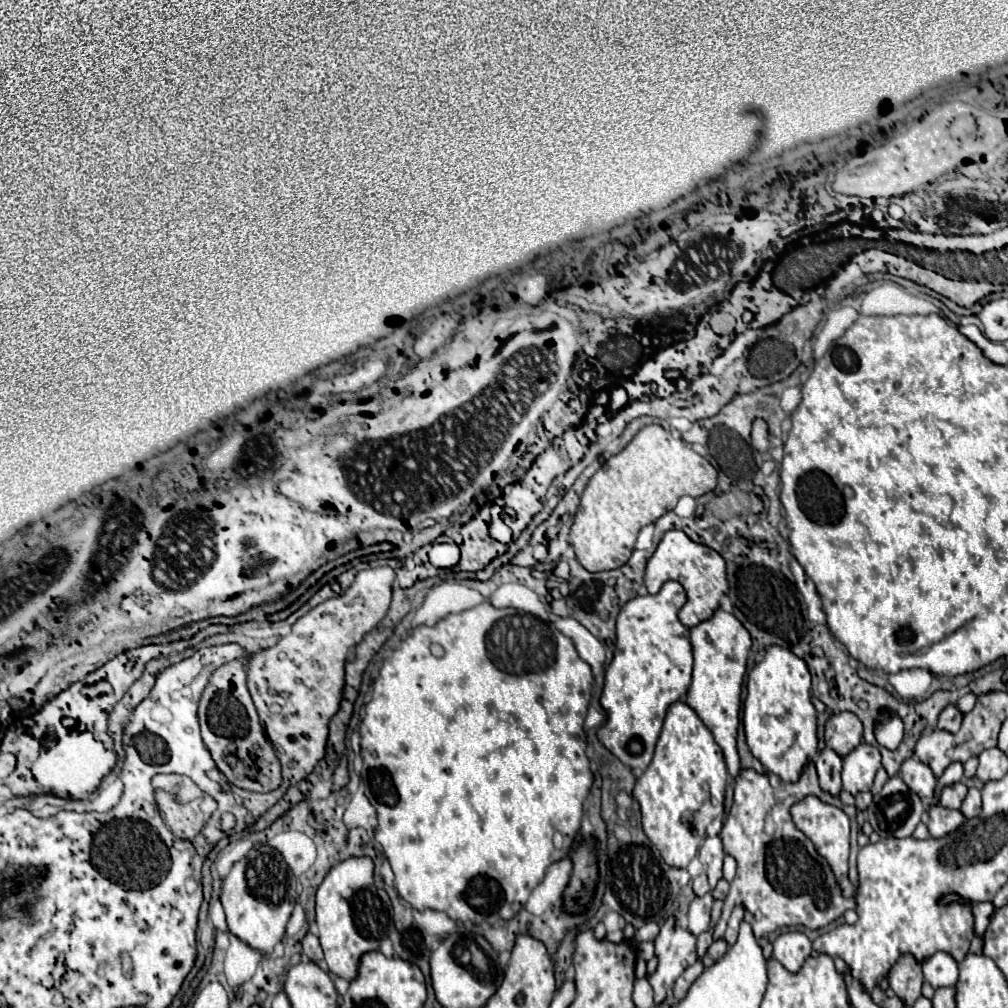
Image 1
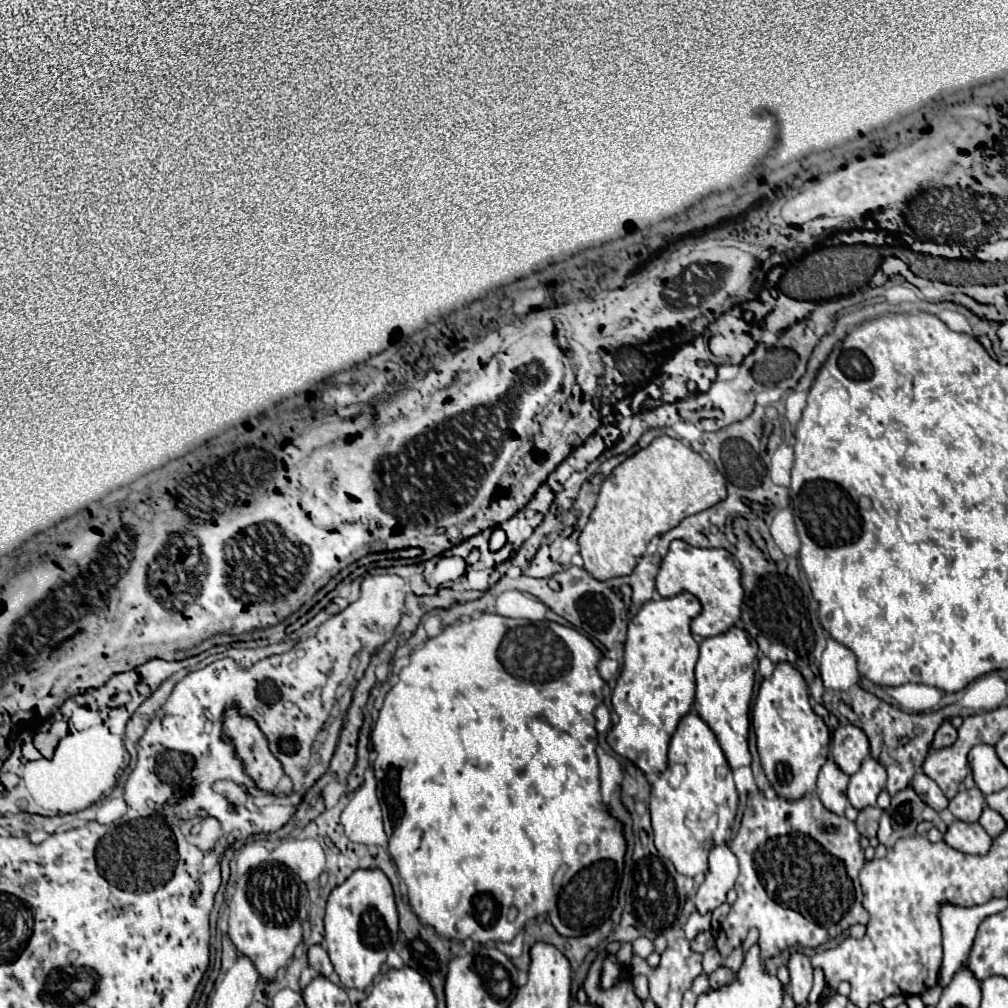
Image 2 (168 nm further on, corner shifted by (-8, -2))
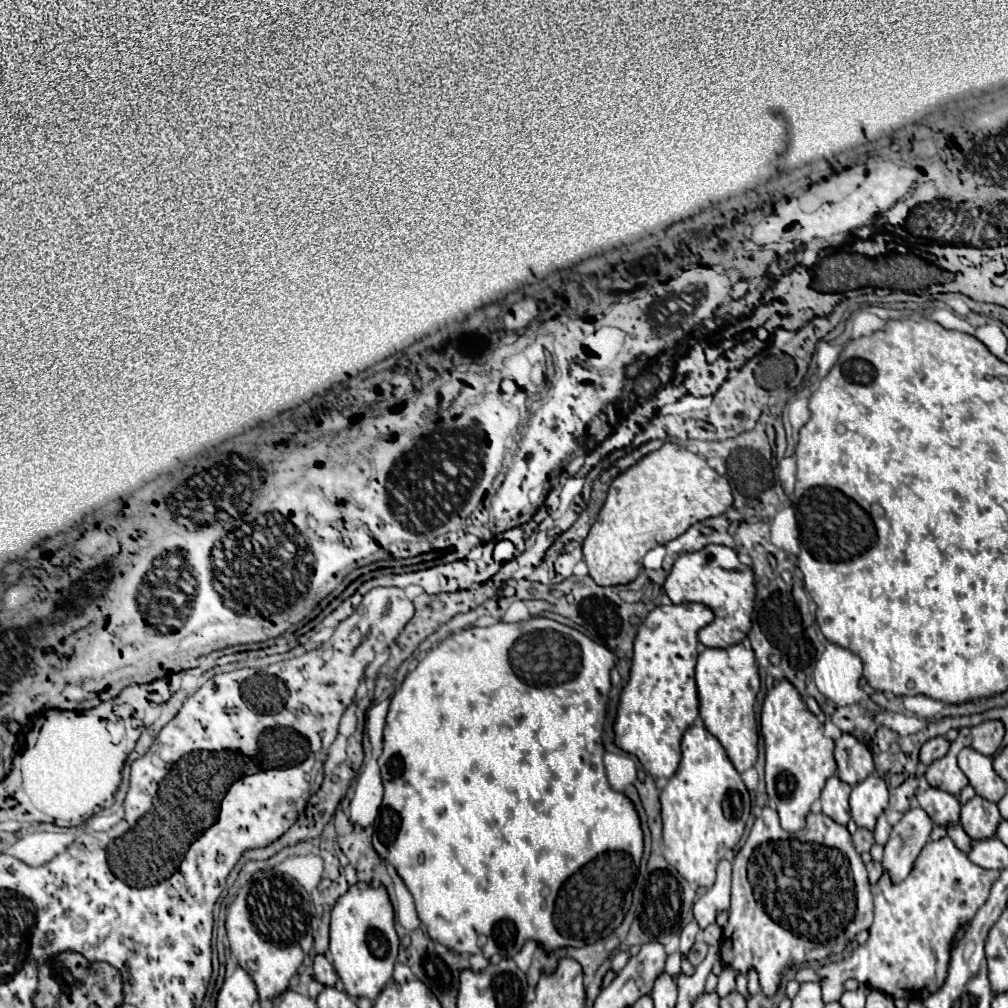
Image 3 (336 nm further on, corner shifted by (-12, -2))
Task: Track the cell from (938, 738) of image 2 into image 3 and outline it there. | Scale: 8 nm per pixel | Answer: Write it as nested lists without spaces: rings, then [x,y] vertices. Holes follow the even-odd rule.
[[[936,736],[936,738],[928,740],[928,742],[922,746],[922,750],[920,750],[920,760],[922,760],[924,764],[930,764],[932,760],[942,758],[942,756],[948,752],[948,748],[950,748],[950,740],[948,740],[946,736]]]

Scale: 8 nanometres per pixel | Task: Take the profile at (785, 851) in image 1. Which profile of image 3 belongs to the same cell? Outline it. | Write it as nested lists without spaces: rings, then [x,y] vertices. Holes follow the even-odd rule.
[[[764,806],[762,814],[754,820],[744,848],[734,858],[730,920],[722,932],[724,942],[720,956],[728,966],[742,974],[746,974],[748,968],[756,968],[764,994],[772,996],[786,968],[800,962],[822,960],[844,950],[858,932],[872,926],[872,912],[874,902],[868,872],[846,826],[836,824],[822,812],[810,812],[806,816],[806,826],[800,832],[790,834],[780,826],[776,810]]]

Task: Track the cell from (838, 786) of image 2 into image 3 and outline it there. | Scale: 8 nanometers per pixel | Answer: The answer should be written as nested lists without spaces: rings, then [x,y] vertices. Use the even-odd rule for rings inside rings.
[[[832,776],[826,780],[820,802],[822,802],[822,812],[828,814],[834,822],[848,824],[848,820],[850,820],[850,806],[848,806],[850,790],[852,790],[850,784],[842,782],[838,776]]]

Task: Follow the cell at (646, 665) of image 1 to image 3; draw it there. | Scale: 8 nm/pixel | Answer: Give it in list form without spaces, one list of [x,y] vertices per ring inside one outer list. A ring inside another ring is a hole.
[[[698,602],[654,608],[634,638],[630,680],[620,692],[614,742],[634,754],[652,778],[670,778],[680,762],[680,738],[698,716],[694,666],[698,658],[698,630],[710,624],[712,610]]]

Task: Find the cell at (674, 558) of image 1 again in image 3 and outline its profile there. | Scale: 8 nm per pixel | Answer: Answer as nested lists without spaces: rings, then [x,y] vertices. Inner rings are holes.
[[[708,544],[698,552],[678,556],[664,582],[664,592],[672,602],[702,602],[714,612],[712,624],[698,632],[698,640],[704,646],[732,646],[732,642],[742,642],[750,630],[750,614],[756,594],[752,568],[742,564],[738,554],[728,546]]]

